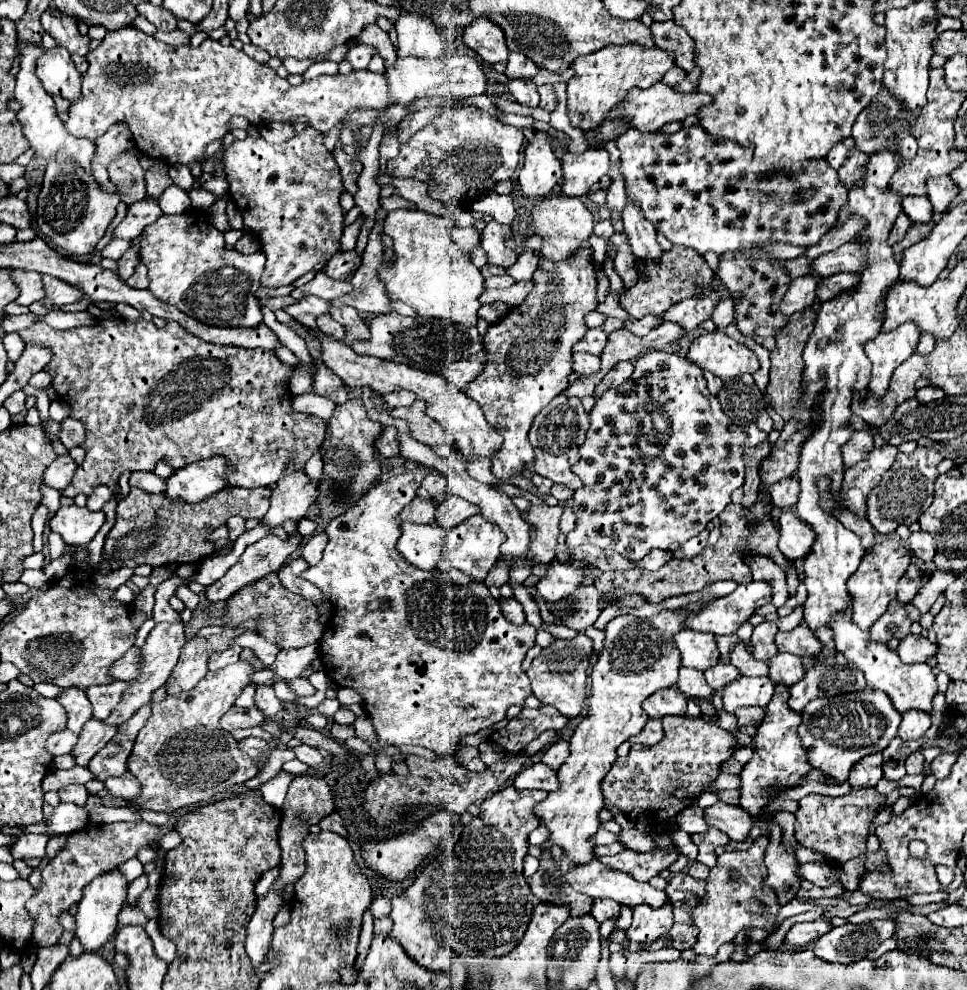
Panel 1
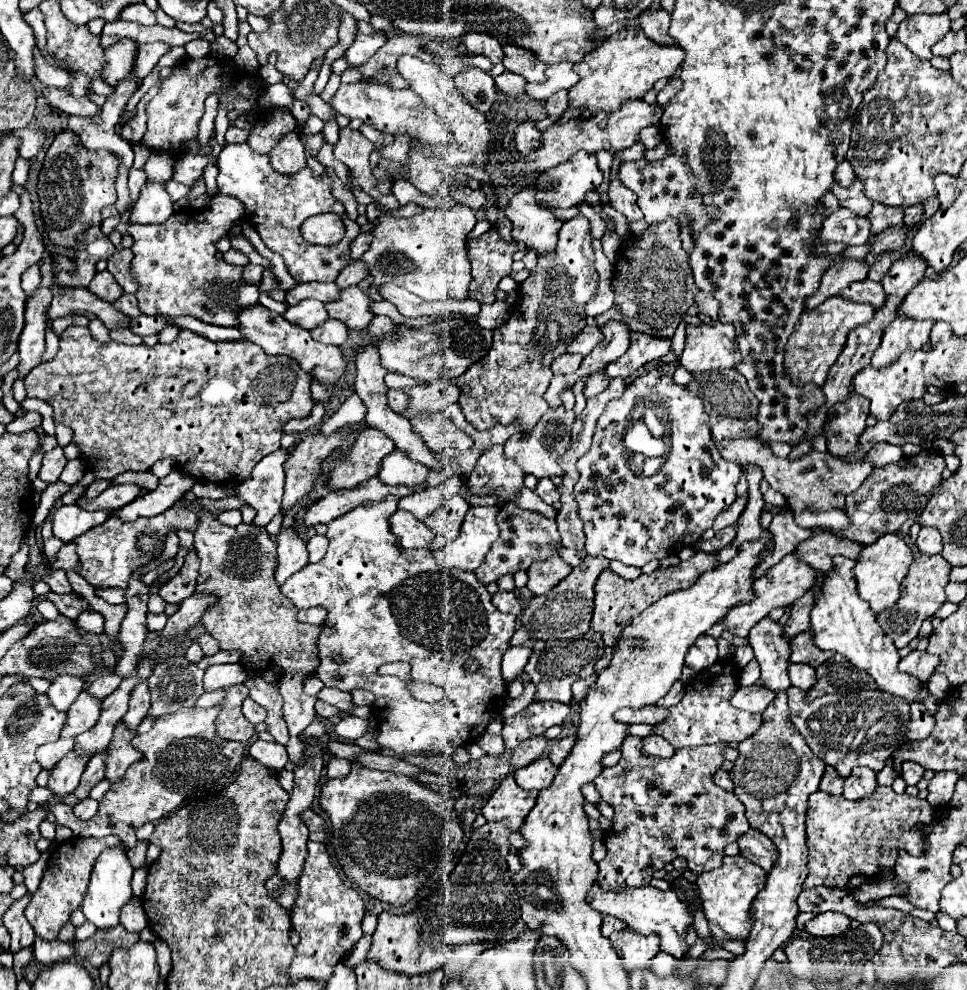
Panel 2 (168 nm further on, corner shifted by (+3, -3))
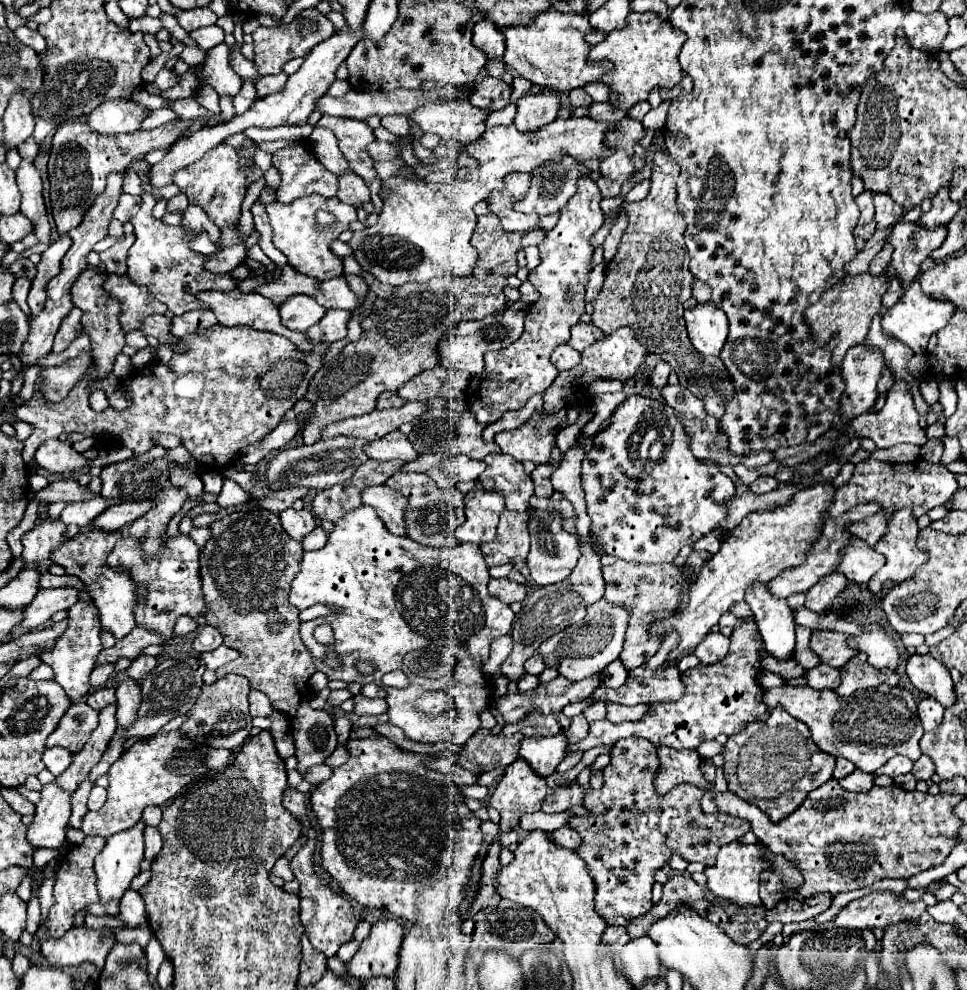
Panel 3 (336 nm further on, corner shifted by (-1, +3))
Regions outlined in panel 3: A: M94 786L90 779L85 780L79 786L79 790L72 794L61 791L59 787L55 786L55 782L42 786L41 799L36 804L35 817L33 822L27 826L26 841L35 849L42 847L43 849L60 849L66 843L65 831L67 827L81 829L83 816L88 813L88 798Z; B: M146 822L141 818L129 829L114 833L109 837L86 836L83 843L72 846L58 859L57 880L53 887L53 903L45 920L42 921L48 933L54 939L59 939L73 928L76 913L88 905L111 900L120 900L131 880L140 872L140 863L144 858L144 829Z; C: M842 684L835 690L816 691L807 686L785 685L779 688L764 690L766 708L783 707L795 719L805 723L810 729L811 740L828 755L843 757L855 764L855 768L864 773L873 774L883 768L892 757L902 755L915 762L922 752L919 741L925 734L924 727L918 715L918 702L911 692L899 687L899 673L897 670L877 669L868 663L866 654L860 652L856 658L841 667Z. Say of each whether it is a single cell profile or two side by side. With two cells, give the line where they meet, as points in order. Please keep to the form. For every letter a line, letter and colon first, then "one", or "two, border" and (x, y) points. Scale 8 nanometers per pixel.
A: two, border (71, 794), (69, 799), (70, 814), (67, 820), (68, 826)
B: two, border (106, 838), (93, 860), (93, 873), (96, 877), (95, 883), (100, 901)
C: two, border (898, 686), (881, 683), (873, 688), (858, 689), (850, 695), (841, 695), (834, 690)

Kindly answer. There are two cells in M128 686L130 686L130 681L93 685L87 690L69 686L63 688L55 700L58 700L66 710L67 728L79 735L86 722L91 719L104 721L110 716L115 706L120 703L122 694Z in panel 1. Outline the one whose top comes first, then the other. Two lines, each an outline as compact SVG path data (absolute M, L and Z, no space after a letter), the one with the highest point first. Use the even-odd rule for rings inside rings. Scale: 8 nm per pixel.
M115 681L110 684L89 686L85 690L92 705L92 719L104 721L115 706L120 703L122 694L130 686L130 681Z
M69 686L63 688L55 700L60 702L66 710L68 721L67 728L76 735L81 734L83 726L92 719L92 705L87 698L85 690Z

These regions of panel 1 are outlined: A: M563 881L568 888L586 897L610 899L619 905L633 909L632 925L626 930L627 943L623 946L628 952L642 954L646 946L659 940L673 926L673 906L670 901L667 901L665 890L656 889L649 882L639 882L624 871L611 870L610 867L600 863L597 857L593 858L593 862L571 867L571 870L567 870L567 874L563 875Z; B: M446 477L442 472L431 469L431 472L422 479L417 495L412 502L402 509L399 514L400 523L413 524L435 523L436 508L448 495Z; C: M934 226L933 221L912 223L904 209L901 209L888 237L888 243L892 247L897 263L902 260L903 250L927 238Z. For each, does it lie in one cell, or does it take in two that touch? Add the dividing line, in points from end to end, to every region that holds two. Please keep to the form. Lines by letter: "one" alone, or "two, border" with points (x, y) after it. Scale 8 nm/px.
A: two, border (666, 900), (658, 907), (639, 904), (632, 908)
B: two, border (417, 496), (428, 497), (437, 506)
C: two, border (912, 223), (903, 237), (891, 246)

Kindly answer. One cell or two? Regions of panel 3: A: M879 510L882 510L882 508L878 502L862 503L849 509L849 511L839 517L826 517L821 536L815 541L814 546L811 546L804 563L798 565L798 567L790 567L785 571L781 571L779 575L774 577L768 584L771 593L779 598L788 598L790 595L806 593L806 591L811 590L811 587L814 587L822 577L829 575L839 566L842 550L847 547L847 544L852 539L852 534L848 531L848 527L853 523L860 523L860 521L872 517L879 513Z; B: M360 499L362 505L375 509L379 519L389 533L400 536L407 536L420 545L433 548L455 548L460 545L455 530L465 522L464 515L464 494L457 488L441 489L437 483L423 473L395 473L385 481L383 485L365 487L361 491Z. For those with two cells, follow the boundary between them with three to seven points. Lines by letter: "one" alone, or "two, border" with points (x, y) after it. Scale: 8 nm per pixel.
A: one
B: two, border (383, 484), (394, 488), (405, 499), (403, 520), (406, 535)

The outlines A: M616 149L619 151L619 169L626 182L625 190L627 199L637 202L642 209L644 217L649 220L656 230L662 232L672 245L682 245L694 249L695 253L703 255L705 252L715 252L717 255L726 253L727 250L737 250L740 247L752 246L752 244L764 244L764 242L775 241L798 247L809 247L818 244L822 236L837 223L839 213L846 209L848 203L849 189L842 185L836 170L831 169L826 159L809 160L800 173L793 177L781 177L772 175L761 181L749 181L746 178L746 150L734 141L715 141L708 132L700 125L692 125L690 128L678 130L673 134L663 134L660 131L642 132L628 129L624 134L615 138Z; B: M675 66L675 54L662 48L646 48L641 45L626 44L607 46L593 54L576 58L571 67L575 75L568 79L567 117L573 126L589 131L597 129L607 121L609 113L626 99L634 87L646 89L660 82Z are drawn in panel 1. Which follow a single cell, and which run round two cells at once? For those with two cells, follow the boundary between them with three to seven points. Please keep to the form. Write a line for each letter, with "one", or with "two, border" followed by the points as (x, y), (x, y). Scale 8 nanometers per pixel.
A: one
B: one

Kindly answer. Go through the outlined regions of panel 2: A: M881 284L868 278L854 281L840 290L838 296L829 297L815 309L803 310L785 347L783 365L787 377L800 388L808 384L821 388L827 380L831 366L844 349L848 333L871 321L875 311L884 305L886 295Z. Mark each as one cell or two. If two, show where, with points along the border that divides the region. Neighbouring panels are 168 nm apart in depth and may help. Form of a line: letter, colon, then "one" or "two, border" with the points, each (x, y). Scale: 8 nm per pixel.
A: two, border (838, 296), (846, 300), (870, 304), (875, 310)

